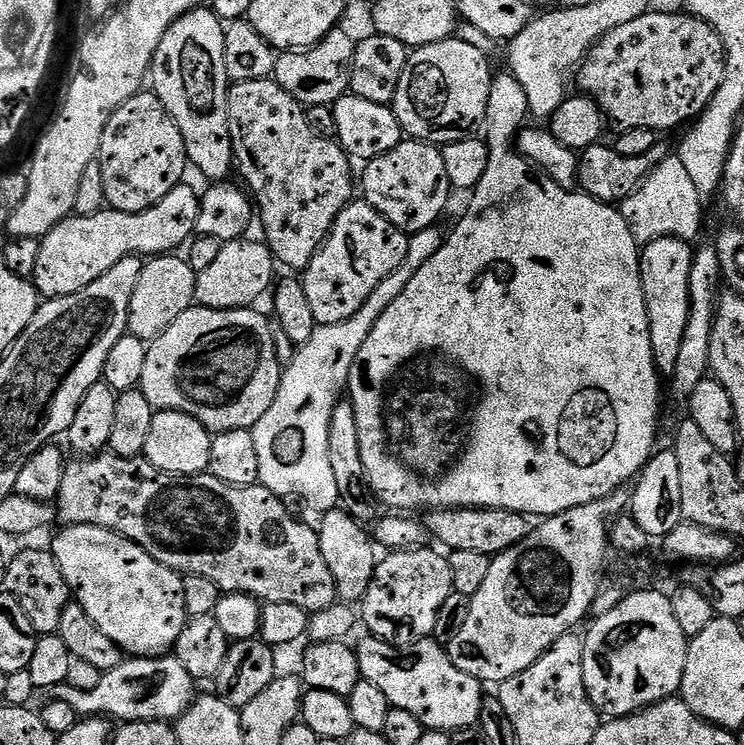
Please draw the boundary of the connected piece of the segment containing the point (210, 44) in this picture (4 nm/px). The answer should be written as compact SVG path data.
M211 7L196 8L187 12L182 18L166 30L162 42L152 59L150 69L150 88L156 97L162 102L162 106L174 118L178 130L184 139L186 154L191 167L197 168L208 182L224 182L234 172L234 157L232 155L232 139L230 138L230 126L228 125L228 90L230 81L226 70L226 58L224 57L224 30L226 24L221 20Z

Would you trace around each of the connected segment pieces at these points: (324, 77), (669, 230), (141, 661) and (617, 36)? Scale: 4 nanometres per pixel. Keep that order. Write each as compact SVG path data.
M339 27L326 34L312 48L303 50L284 50L276 57L274 79L286 94L305 106L327 104L329 106L349 95L352 86L352 63L357 43L351 41Z
M669 154L646 179L618 205L626 226L630 226L630 234L634 234L637 244L643 246L658 238L678 238L695 241L700 227L704 224L705 201L700 195L698 186L682 166L679 155Z
M175 655L137 656L125 658L114 670L101 675L94 690L74 690L68 683L50 689L51 699L61 700L74 706L77 717L103 716L113 721L162 720L175 722L191 706L194 699L194 681L178 662Z
M645 11L634 21L610 30L597 41L575 76L580 83L579 91L591 96L605 117L617 124L617 129L649 128L651 132L663 134L679 124L687 125L695 121L710 102L710 98L714 98L724 77L724 43L720 35L697 16Z

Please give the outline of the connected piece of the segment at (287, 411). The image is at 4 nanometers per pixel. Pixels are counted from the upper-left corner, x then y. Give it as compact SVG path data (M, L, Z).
M433 226L422 230L421 232L411 233L406 258L402 258L402 266L394 270L394 274L388 275L366 298L362 310L354 314L354 318L346 318L346 322L337 324L317 324L314 334L310 334L310 342L299 345L296 357L287 364L283 369L278 386L278 394L274 402L270 402L270 410L262 414L262 418L256 427L251 429L254 438L254 447L258 450L258 474L260 475L259 483L271 490L275 496L289 498L288 496L297 496L300 500L305 500L310 507L316 511L316 514L331 512L340 504L340 495L338 494L338 481L334 478L334 470L330 466L330 430L332 429L332 415L336 412L336 405L341 403L342 393L345 391L350 370L354 366L354 358L358 358L358 350L362 350L362 342L374 330L374 322L382 318L386 306L410 286L410 278L430 262L434 254L444 244L446 239L445 233L439 232L439 227Z

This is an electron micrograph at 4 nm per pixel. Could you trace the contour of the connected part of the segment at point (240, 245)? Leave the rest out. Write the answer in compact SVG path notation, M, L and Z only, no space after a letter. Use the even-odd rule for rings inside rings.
M245 238L221 243L218 259L207 270L196 273L195 303L201 308L230 310L251 308L259 296L267 297L273 287L272 275L278 269L278 261L259 239Z

